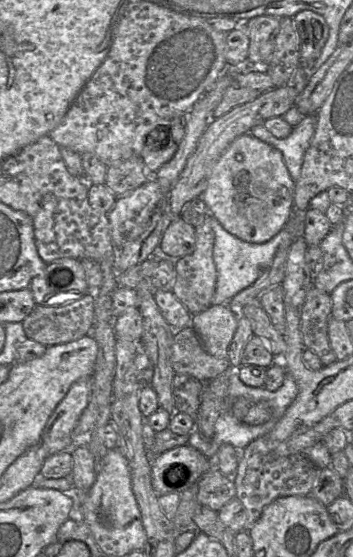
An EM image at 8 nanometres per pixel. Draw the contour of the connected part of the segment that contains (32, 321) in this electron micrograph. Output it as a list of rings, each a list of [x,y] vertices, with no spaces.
[[[93,292],[62,306],[36,305],[22,322],[25,334],[46,347],[76,341],[91,334],[94,305]]]

